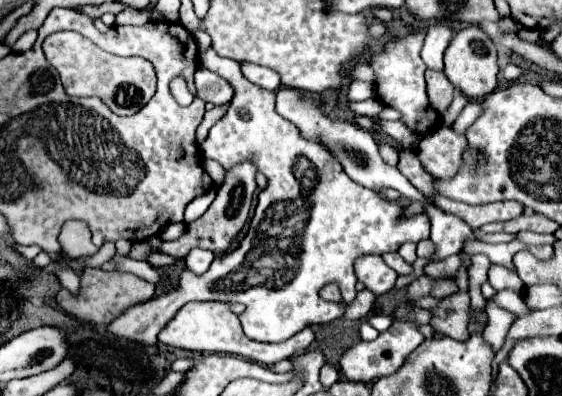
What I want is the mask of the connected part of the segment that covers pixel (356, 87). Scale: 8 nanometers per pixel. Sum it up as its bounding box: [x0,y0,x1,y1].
[348,82,378,102]

